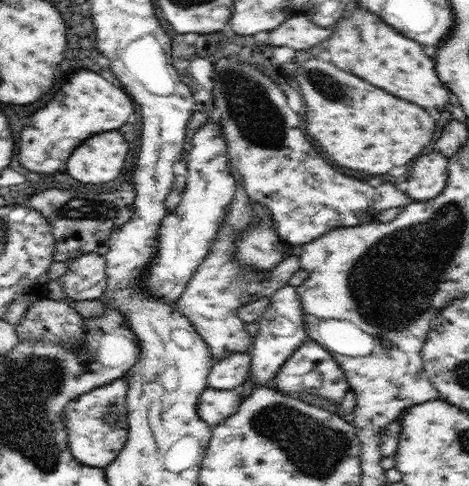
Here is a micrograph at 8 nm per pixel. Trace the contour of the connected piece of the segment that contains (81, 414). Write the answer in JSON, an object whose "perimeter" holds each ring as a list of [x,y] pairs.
{"perimeter":[[[126,377],[114,380],[110,384],[94,388],[81,394],[66,404],[64,425],[68,437],[68,446],[72,456],[86,466],[104,469],[124,448],[128,438],[128,422],[126,408]]]}

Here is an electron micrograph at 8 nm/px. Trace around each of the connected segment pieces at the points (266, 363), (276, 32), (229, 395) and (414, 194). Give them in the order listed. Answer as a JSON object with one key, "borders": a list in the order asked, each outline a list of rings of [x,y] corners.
{"borders":[[[[284,286],[269,296],[270,304],[264,314],[256,319],[258,334],[252,344],[250,380],[255,386],[264,386],[280,370],[280,367],[294,354],[294,351],[309,338],[304,322],[303,306],[294,286]]],[[[300,13],[285,20],[278,28],[269,31],[269,43],[272,46],[289,46],[294,50],[303,51],[315,44],[324,44],[333,34],[335,25],[322,27],[314,24],[308,17]]],[[[207,387],[199,396],[197,413],[208,427],[216,427],[233,415],[241,402],[239,390],[220,390]]],[[[436,150],[417,159],[412,166],[412,172],[408,173],[408,188],[405,193],[414,201],[436,198],[448,183],[450,161]]]]}

